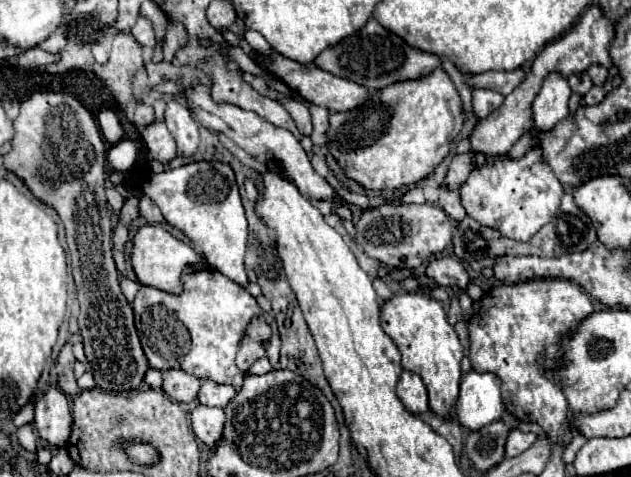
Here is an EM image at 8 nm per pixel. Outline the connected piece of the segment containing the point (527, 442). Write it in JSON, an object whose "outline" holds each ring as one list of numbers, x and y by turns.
{"outline":[[513,429,507,437,507,445,505,445,505,457,515,457,521,451,529,449,535,443,537,435,535,433,523,433,519,429]]}

